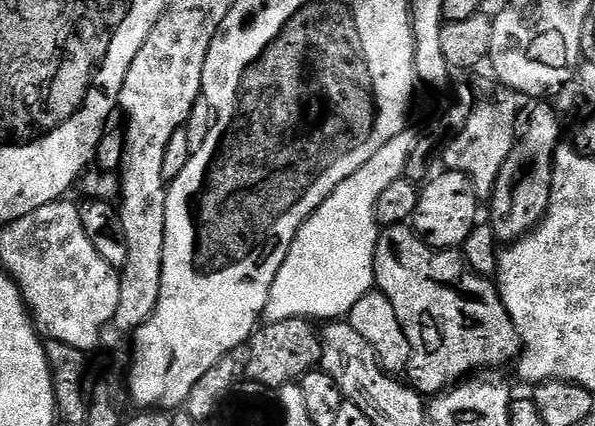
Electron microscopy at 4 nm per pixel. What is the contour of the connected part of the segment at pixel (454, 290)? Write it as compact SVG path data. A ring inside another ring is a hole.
M398 223L392 227L384 227L380 230L379 240L375 246L375 287L383 291L391 301L393 309L397 309L397 321L401 321L401 329L405 329L405 337L409 337L409 365L405 375L412 387L424 397L434 397L452 387L456 383L468 378L472 373L482 372L484 369L499 369L502 363L514 360L520 354L521 344L519 334L505 309L505 305L499 296L499 288L488 276L479 275L467 265L467 260L455 249L436 249L419 238L419 232L414 226Z

